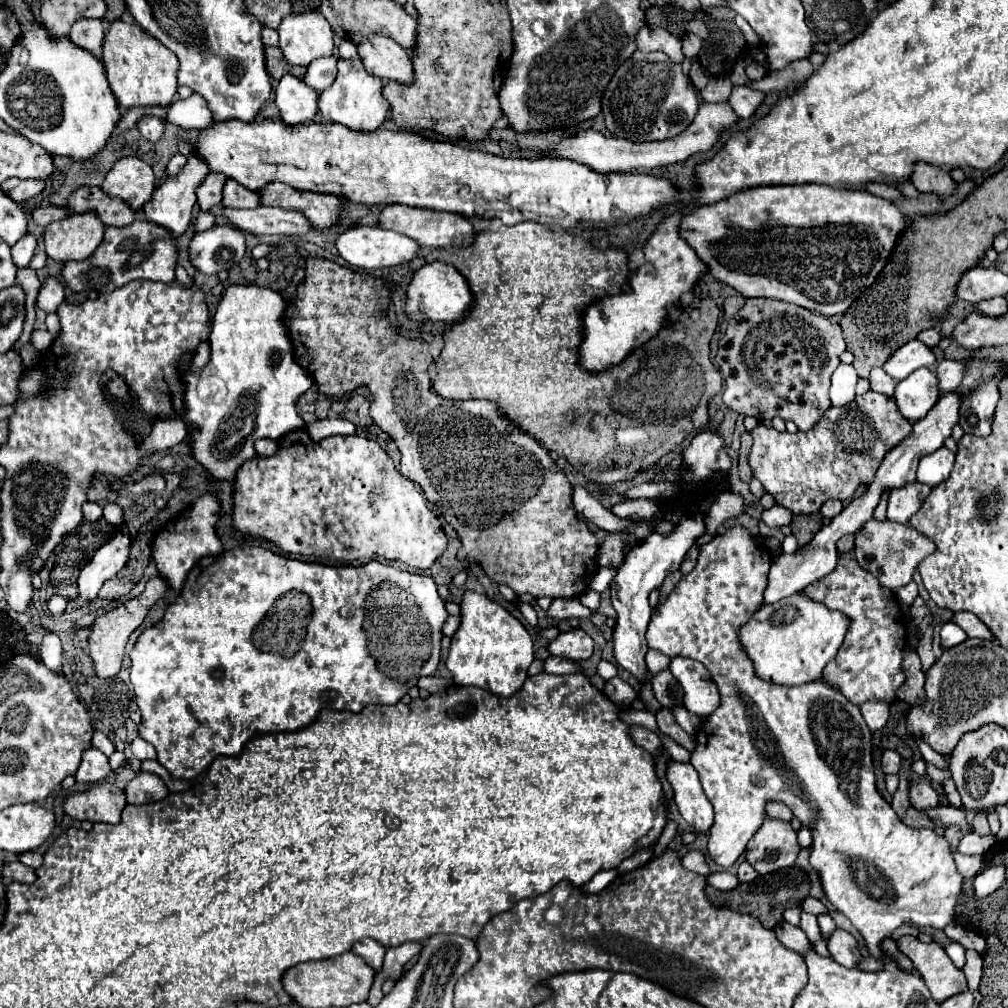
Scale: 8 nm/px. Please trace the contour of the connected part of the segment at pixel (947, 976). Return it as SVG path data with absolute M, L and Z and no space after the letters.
M901 937L897 941L897 947L913 961L917 973L937 1003L943 1003L951 995L967 991L963 971L959 971L953 961L949 961L949 955L939 943L921 943L915 937Z

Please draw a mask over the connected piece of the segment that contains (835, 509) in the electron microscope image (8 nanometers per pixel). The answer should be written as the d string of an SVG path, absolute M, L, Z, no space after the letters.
M829 500L820 509L823 517L834 518L843 510L843 504L839 500Z

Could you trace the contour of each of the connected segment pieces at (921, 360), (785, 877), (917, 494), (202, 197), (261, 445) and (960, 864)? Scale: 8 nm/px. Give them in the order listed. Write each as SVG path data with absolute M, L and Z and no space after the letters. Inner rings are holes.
M913 339L905 343L901 349L897 349L889 361L883 365L883 369L897 381L909 377L913 371L921 367L931 367L935 363L935 353L921 343L919 339Z
M797 865L765 875L765 877L757 877L751 883L739 883L733 891L717 891L713 887L705 887L705 893L709 897L711 903L715 903L717 907L729 907L733 911L741 911L747 915L753 915L755 919L759 919L767 929L777 927L779 923L783 923L783 911L789 907L799 907L799 903L809 895L809 877L803 869L799 869Z
M913 481L909 485L903 485L901 489L893 489L889 495L889 505L887 505L887 517L891 521L905 523L911 519L913 513L917 513L919 505L927 499L931 493L929 485L921 485L919 481Z
M209 173L207 179L197 189L197 203L203 211L209 211L217 203L221 203L221 191L227 177L221 177L221 173Z
M259 439L259 441L255 441L255 449L259 455L273 455L273 453L277 453L279 443L271 441L271 439Z
M955 855L955 865L963 877L975 877L983 869L983 857L981 855Z

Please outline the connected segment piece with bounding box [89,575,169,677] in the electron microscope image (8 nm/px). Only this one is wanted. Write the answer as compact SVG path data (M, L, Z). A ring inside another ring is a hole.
M161 575L149 577L143 593L139 593L139 595L133 597L133 599L121 601L117 607L113 607L111 611L107 611L107 613L101 615L99 619L95 619L95 623L93 623L93 627L91 627L91 635L89 635L89 653L91 653L91 659L95 661L95 671L97 671L99 677L113 677L113 675L119 673L129 635L143 623L145 615L147 615L149 609L155 605L155 601L165 595L167 587L169 587L169 585L167 585L165 577L161 577Z

